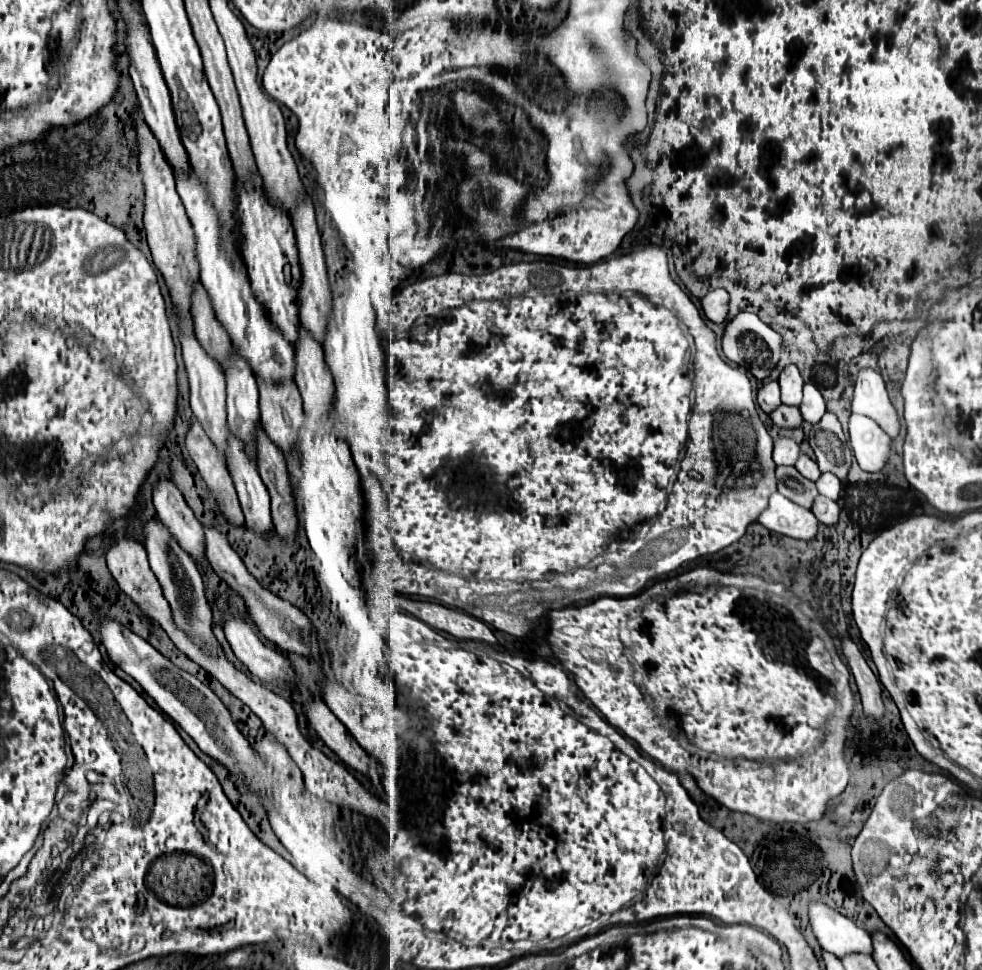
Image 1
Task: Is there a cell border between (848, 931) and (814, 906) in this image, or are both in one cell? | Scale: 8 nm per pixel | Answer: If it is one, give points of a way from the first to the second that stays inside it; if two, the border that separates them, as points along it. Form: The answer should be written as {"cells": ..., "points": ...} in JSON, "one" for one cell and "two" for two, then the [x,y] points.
{"cells":"one","points":[[826,922]]}

